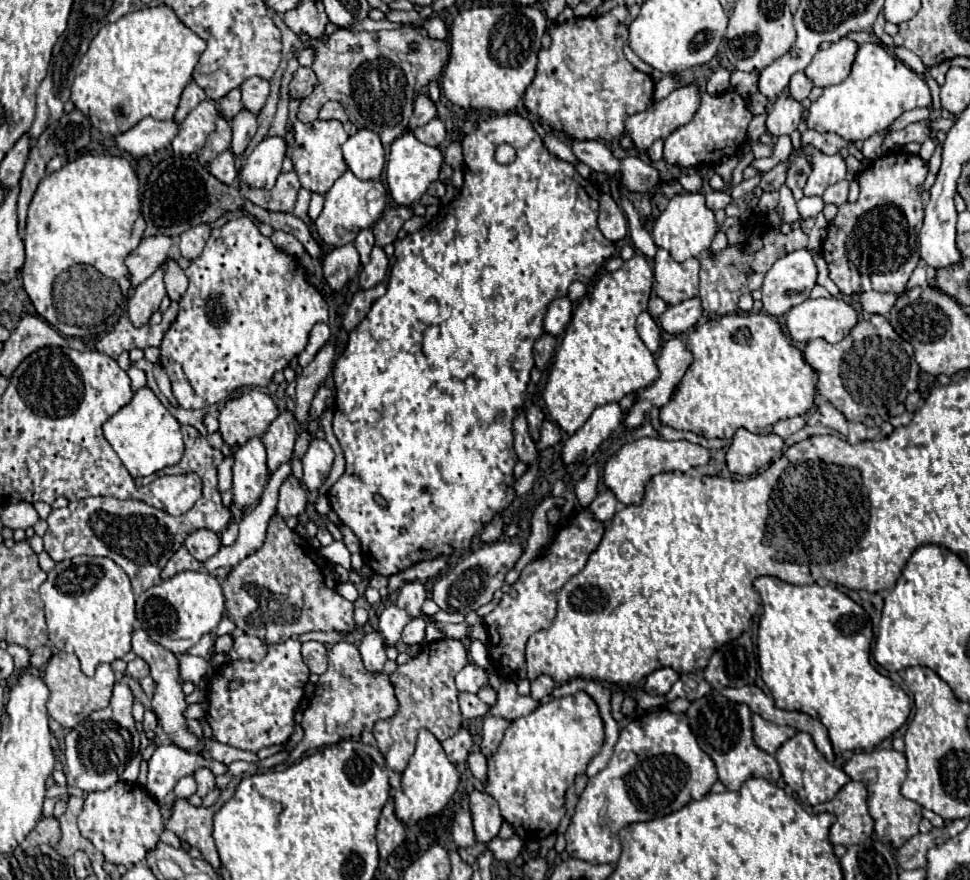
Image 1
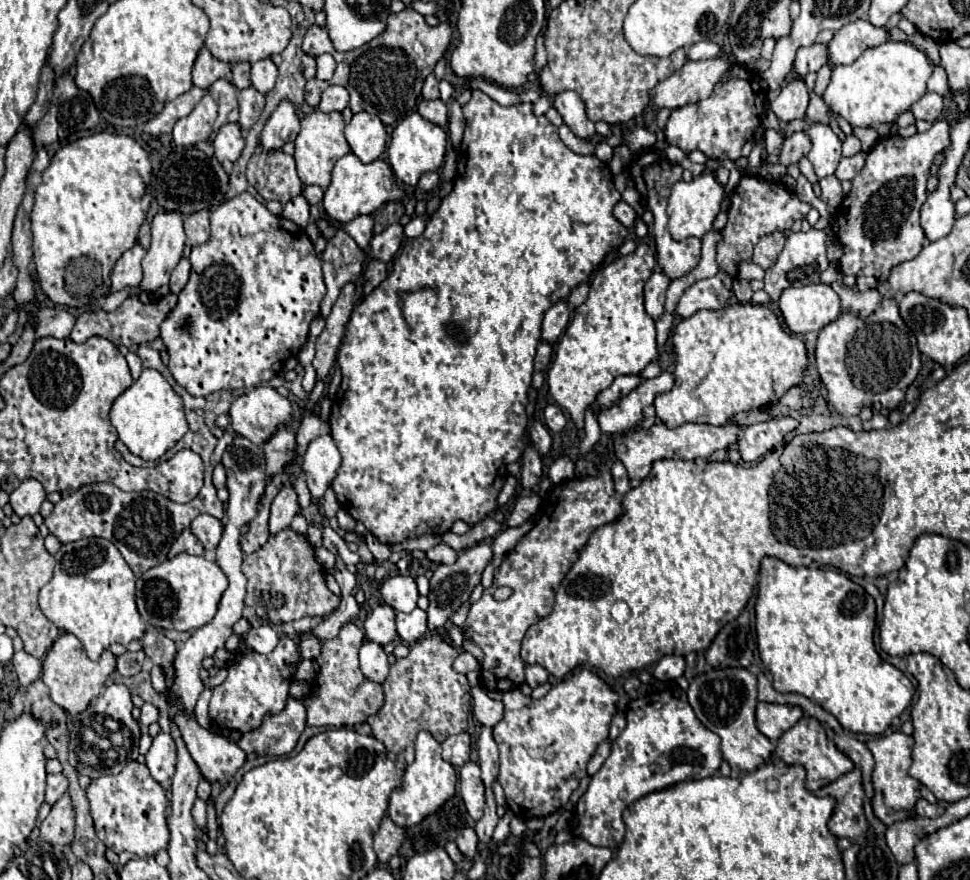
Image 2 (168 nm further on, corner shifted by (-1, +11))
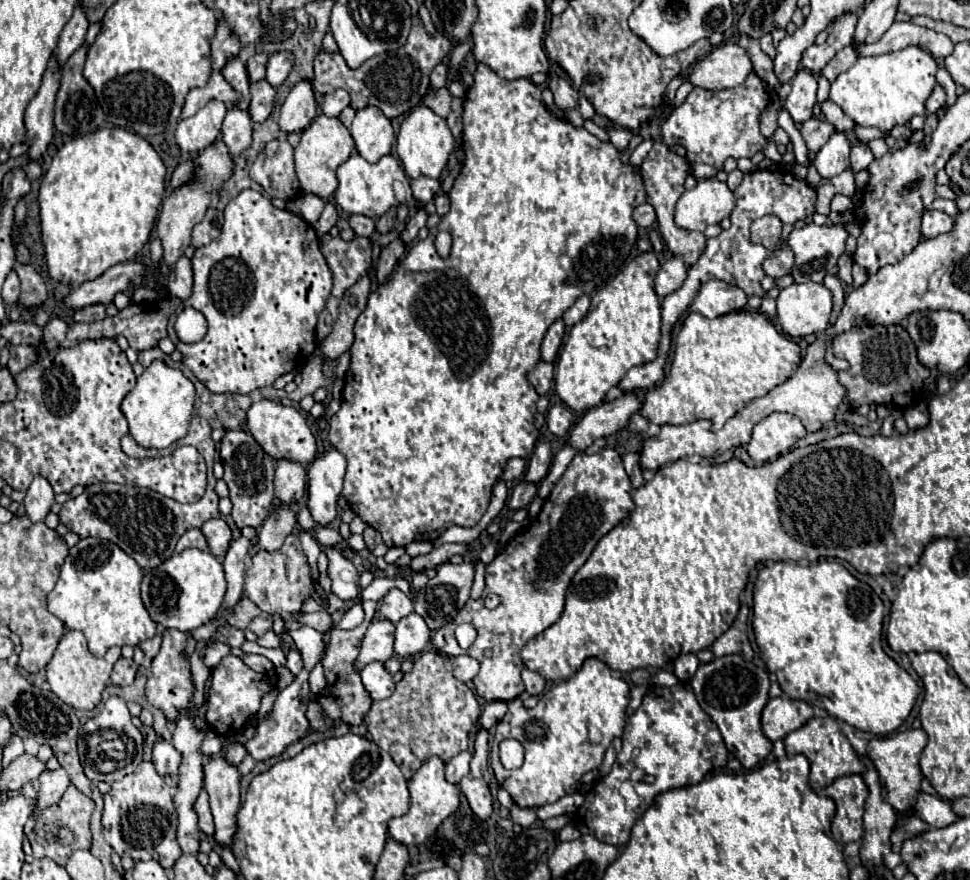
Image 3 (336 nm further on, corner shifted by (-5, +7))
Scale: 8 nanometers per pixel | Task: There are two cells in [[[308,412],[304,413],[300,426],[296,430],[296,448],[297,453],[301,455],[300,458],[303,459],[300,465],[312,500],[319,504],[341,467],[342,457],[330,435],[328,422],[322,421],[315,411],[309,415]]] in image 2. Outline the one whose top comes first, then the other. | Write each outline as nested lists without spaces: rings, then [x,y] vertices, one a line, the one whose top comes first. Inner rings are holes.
[[[315,411],[309,415],[308,412],[304,413],[300,426],[296,430],[296,448],[299,455],[304,454],[313,439],[330,434],[328,422],[322,421]]]
[[[328,434],[313,439],[300,458],[312,500],[319,504],[341,467],[341,452]]]

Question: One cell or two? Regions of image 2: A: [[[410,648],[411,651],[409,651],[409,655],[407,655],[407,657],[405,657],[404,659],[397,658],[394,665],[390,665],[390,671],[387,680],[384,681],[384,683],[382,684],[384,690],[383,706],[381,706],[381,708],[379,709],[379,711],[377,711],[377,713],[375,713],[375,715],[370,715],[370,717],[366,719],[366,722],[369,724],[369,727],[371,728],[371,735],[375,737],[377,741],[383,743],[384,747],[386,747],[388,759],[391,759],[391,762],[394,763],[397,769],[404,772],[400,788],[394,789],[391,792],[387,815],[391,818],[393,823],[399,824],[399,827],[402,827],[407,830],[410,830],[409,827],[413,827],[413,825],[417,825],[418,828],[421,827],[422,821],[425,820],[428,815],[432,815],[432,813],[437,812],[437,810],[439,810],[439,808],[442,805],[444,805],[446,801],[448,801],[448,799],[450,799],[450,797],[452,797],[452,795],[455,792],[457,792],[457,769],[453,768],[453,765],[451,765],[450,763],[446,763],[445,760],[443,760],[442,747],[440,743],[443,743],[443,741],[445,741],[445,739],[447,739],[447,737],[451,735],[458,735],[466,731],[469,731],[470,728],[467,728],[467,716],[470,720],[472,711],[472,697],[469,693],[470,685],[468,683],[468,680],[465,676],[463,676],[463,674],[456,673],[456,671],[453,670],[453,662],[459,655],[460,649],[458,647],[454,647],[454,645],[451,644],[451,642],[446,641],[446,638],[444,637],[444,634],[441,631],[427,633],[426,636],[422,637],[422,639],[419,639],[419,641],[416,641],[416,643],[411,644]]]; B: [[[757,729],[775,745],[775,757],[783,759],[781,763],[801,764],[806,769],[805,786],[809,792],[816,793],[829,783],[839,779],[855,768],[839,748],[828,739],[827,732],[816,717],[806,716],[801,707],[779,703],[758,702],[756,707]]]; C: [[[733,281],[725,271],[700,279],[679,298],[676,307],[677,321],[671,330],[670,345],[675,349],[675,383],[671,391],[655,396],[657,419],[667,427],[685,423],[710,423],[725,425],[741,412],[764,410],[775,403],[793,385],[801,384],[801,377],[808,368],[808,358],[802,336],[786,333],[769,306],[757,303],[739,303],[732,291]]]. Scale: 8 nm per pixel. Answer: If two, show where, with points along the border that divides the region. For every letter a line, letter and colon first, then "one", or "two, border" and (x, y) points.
A: two, border (439, 743), (426, 730), (422, 730), (415, 737), (413, 743), (413, 761), (404, 771)
B: two, border (805, 715), (789, 729), (785, 730), (778, 737), (775, 744)
C: two, border (734, 301), (716, 310), (702, 308), (689, 316), (677, 319)

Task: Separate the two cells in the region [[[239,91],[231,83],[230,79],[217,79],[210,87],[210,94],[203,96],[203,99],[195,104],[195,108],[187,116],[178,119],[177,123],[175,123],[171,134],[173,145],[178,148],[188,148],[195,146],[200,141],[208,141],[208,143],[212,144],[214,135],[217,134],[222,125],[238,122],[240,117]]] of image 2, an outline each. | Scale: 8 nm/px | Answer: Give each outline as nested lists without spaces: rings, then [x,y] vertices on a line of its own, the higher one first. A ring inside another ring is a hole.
[[[228,78],[217,79],[217,81],[211,85],[210,94],[212,98],[215,99],[215,102],[217,102],[218,116],[213,125],[213,132],[208,139],[208,143],[212,144],[214,135],[217,134],[217,131],[219,131],[222,125],[225,125],[225,123],[238,122],[240,117],[238,102],[239,91],[240,90],[237,89]]]
[[[211,94],[203,96],[187,116],[178,119],[172,129],[175,147],[193,147],[200,141],[208,141],[218,116],[218,106]]]

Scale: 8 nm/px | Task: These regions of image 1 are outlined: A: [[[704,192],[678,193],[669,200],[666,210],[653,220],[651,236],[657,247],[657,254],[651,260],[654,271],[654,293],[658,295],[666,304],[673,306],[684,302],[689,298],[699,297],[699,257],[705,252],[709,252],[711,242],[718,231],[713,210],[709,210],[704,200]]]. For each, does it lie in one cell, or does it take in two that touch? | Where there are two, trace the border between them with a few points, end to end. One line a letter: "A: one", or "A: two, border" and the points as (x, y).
A: two, border (657, 248), (662, 247), (677, 261), (684, 261), (690, 257), (697, 258)

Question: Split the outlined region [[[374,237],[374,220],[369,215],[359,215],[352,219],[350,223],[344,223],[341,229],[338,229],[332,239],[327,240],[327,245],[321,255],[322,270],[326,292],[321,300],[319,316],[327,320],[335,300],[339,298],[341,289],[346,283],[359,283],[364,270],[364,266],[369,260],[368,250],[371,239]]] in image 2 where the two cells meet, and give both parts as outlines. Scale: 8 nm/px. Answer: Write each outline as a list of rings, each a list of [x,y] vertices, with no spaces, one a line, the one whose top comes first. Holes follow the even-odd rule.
[[[359,215],[352,219],[350,223],[344,223],[342,229],[351,236],[351,238],[364,251],[368,252],[371,239],[374,237],[374,220],[369,215]]]
[[[338,229],[327,245],[320,258],[324,274],[326,292],[321,300],[319,316],[327,320],[335,300],[339,298],[341,289],[346,283],[359,283],[364,266],[369,260],[368,252],[345,232]]]

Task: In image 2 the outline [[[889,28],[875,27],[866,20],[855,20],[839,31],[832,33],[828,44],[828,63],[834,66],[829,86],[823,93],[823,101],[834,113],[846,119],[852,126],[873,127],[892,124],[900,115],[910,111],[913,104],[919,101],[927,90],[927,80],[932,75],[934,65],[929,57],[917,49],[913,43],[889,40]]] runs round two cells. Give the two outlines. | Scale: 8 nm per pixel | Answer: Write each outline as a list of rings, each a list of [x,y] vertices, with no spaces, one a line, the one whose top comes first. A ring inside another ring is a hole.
[[[855,20],[832,33],[828,44],[828,63],[832,66],[851,65],[867,50],[879,47],[890,38],[889,28],[875,27],[866,20]]]
[[[887,40],[879,47],[867,48],[851,65],[834,66],[822,98],[828,108],[850,125],[877,128],[896,122],[928,93],[927,80],[933,69],[929,57],[913,43]]]

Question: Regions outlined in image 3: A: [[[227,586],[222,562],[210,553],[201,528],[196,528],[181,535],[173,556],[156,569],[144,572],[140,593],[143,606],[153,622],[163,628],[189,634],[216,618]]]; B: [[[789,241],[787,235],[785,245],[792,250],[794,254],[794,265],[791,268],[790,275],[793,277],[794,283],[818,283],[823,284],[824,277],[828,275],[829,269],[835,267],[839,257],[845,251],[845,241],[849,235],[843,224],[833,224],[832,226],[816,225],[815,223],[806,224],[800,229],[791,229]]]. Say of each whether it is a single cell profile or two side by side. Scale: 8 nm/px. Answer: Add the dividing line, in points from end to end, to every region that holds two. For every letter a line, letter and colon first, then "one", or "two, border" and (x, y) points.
A: two, border (209, 552), (189, 547), (174, 554)
B: one

